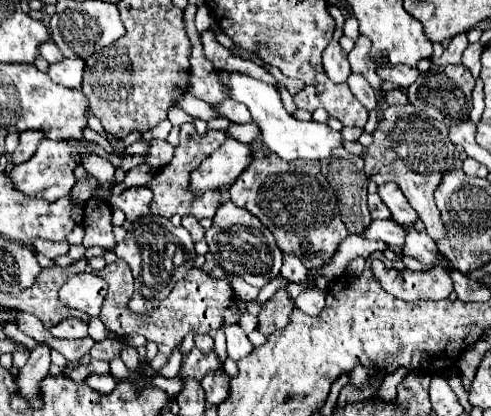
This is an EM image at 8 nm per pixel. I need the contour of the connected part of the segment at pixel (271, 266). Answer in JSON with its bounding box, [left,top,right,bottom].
[205,199,283,287]

